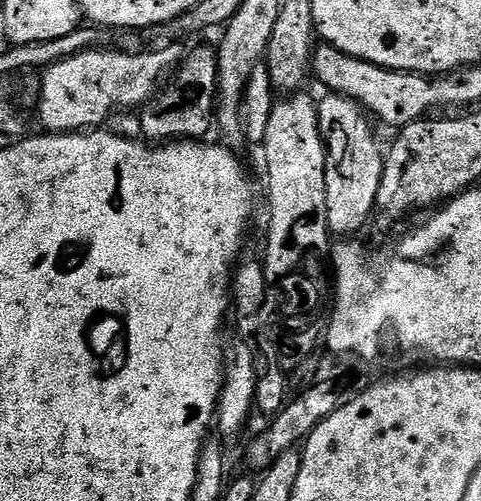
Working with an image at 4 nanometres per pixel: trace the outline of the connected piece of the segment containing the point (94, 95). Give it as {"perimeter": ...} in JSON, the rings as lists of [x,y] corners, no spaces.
{"perimeter":[[[174,46],[146,50],[143,54],[106,49],[85,50],[41,71],[38,118],[42,121],[43,131],[72,134],[105,127],[107,118],[115,112],[130,112],[150,101],[160,90],[158,77],[166,73],[169,75],[180,62],[180,53]]]}

